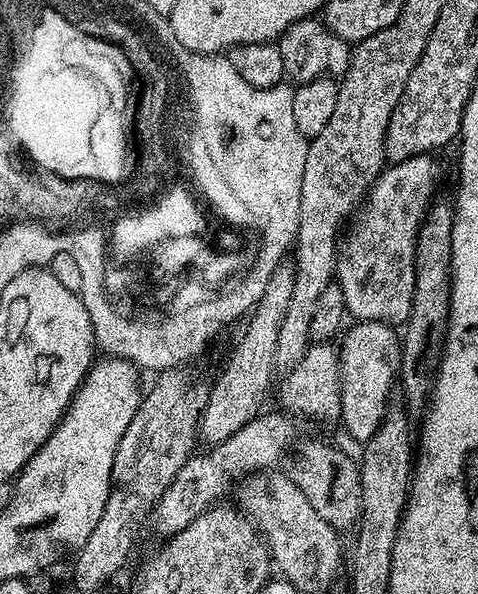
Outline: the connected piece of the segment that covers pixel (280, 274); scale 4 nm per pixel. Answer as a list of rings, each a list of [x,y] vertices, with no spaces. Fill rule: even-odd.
[[[280,265],[269,277],[261,301],[250,312],[246,320],[247,328],[243,336],[235,343],[223,372],[216,383],[210,384],[209,401],[199,419],[199,435],[207,445],[224,443],[233,433],[237,433],[255,416],[260,414],[263,402],[267,399],[267,390],[271,387],[271,377],[277,373],[277,333],[281,333],[281,321],[285,321],[285,309],[289,309],[289,300],[293,297],[295,269],[291,265]]]

